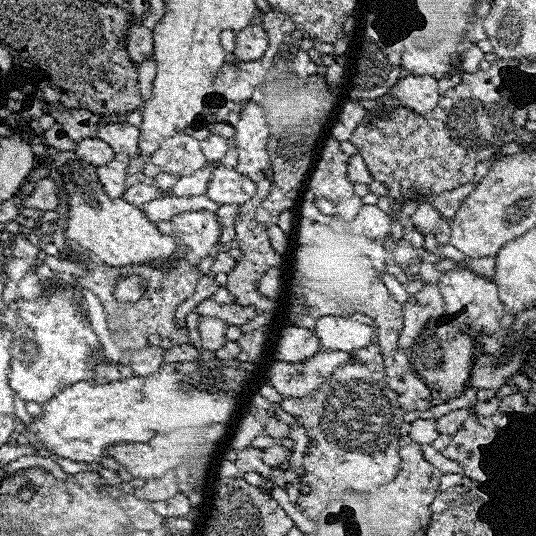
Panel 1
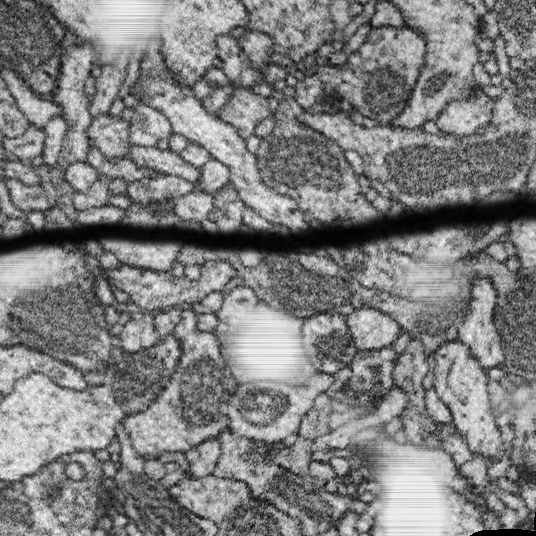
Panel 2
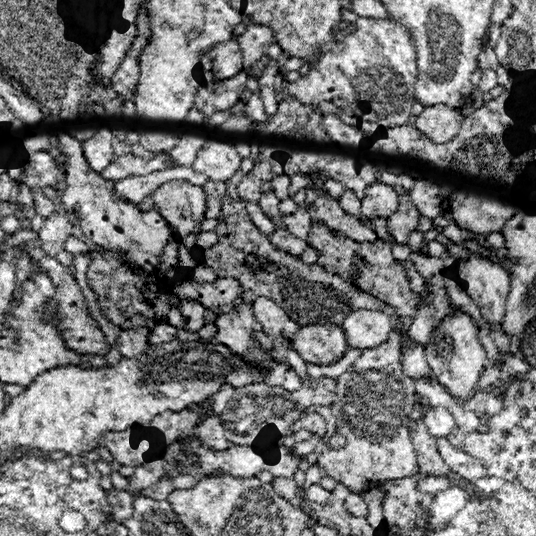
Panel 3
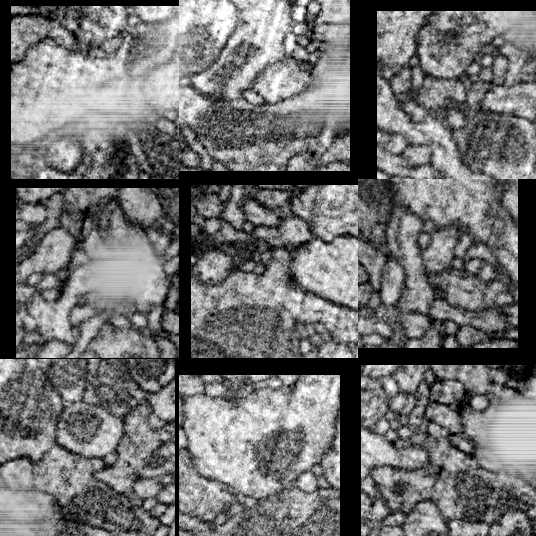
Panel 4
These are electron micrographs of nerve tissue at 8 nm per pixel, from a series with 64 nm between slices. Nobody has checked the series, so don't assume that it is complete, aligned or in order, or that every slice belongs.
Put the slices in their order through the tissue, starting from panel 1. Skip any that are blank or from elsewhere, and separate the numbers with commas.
1, 3, 2, 4

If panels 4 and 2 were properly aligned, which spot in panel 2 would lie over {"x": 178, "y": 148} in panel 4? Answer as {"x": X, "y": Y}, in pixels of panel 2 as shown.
{"x": 166, "y": 491}

